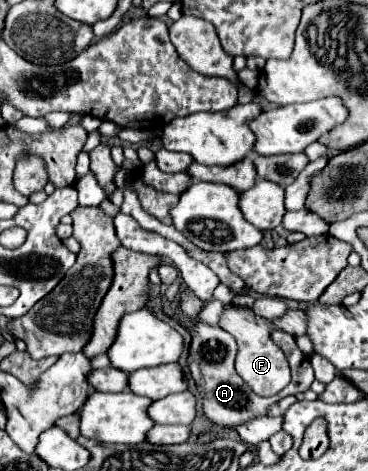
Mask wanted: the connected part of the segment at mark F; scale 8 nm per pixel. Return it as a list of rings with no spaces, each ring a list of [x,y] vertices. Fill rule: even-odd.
[[[231,306],[223,312],[221,316],[221,328],[225,328],[229,334],[235,336],[237,344],[239,344],[239,354],[237,354],[237,362],[235,362],[235,368],[237,368],[237,374],[247,382],[247,386],[251,390],[255,390],[259,396],[271,396],[271,394],[277,394],[279,390],[283,390],[289,380],[291,380],[291,374],[289,374],[289,364],[287,364],[287,358],[285,354],[271,342],[271,332],[273,328],[279,328],[279,330],[287,330],[289,334],[293,336],[299,336],[299,334],[305,334],[305,310],[287,310],[283,318],[277,318],[277,320],[267,320],[267,318],[261,318],[257,316],[253,310],[249,308],[239,308],[239,306]]]

